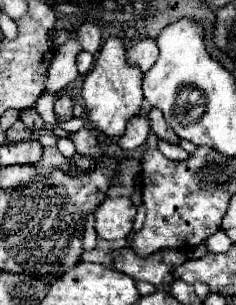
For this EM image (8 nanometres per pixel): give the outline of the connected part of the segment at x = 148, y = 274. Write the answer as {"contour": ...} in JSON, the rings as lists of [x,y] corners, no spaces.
{"contour":[[[122,248],[112,252],[112,266],[118,272],[124,272],[126,276],[134,278],[136,282],[150,282],[154,286],[158,284],[172,284],[172,274],[170,268],[174,264],[186,262],[184,252],[178,250],[158,250],[152,256],[138,256],[134,250]]]}

